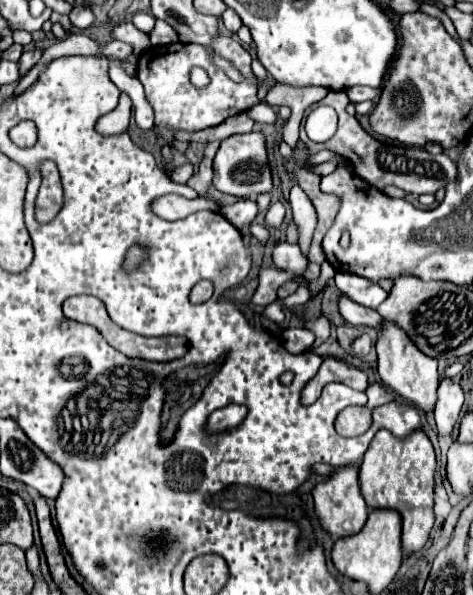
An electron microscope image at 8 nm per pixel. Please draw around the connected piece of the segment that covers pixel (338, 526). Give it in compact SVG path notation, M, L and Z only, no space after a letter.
M348 464L348 466L340 466L334 468L334 472L328 476L326 482L316 484L316 488L312 490L314 496L314 504L316 504L316 514L322 522L322 528L328 530L332 536L350 536L362 530L362 526L366 524L368 518L368 504L362 496L360 490L360 480L358 480L358 464Z

